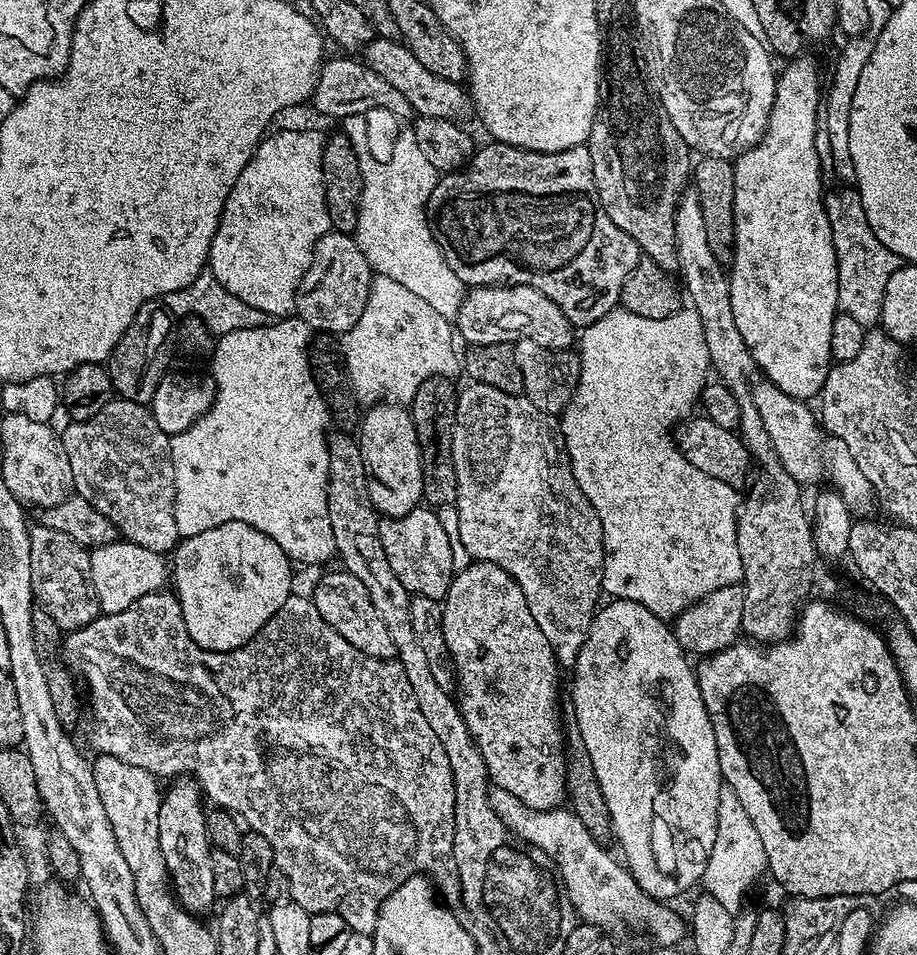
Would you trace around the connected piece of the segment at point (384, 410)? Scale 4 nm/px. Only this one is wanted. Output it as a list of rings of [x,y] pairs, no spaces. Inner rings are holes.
[[[379,403],[369,407],[358,424],[358,443],[368,479],[370,502],[381,517],[410,514],[424,499],[422,454],[418,434],[407,407]]]

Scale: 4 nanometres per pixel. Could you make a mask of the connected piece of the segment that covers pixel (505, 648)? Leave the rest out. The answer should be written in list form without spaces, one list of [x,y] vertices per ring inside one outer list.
[[[477,560],[469,563],[467,567],[459,569],[452,577],[450,590],[442,601],[444,613],[442,614],[442,634],[446,638],[448,655],[454,665],[454,680],[460,683],[460,696],[458,692],[458,703],[460,713],[486,762],[489,781],[496,784],[504,792],[509,792],[513,796],[517,805],[532,808],[536,812],[549,812],[551,808],[559,808],[565,803],[568,795],[568,753],[566,751],[566,728],[560,725],[560,675],[562,669],[556,663],[556,655],[546,642],[546,634],[538,630],[538,622],[534,622],[534,614],[530,614],[530,606],[526,606],[526,598],[522,595],[522,590],[518,590],[518,582],[502,570],[502,566],[494,566],[485,560]]]

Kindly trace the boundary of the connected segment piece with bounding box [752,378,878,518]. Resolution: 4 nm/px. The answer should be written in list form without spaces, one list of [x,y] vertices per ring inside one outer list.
[[[767,378],[757,379],[752,386],[752,401],[762,414],[762,426],[770,434],[770,442],[780,459],[780,465],[802,486],[816,484],[823,478],[824,472],[832,479],[831,487],[843,498],[853,517],[868,518],[873,515],[872,507],[878,504],[878,497],[872,491],[870,482],[858,470],[854,454],[846,450],[846,442],[837,436],[826,435],[815,411],[807,408],[803,399],[788,396],[778,386],[771,384]]]

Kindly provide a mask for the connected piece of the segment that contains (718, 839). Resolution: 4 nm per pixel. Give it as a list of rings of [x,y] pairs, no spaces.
[[[726,786],[721,787],[718,802],[718,830],[714,838],[714,850],[710,850],[710,858],[706,862],[702,881],[703,891],[709,896],[718,898],[718,902],[722,902],[726,910],[730,910],[733,914],[739,913],[745,907],[744,899],[747,898],[748,891],[755,886],[756,879],[760,875],[765,875],[767,867],[766,850],[762,850],[762,838],[758,838],[758,830],[754,830],[754,822],[750,822],[750,814],[746,814],[742,802],[738,802],[738,794],[734,794]]]

